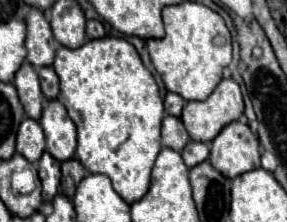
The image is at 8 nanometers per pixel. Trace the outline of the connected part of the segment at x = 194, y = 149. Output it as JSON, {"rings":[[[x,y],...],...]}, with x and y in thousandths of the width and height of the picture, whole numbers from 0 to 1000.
{"rings":[[[655,640],[648,649],[648,667],[641,667],[641,685],[627,685],[634,694],[634,721],[641,721],[641,739],[655,748],[655,757],[676,757],[683,739],[704,739],[704,730],[718,730],[725,721],[725,703],[732,703],[732,658],[725,649],[711,649],[711,640]]]}

